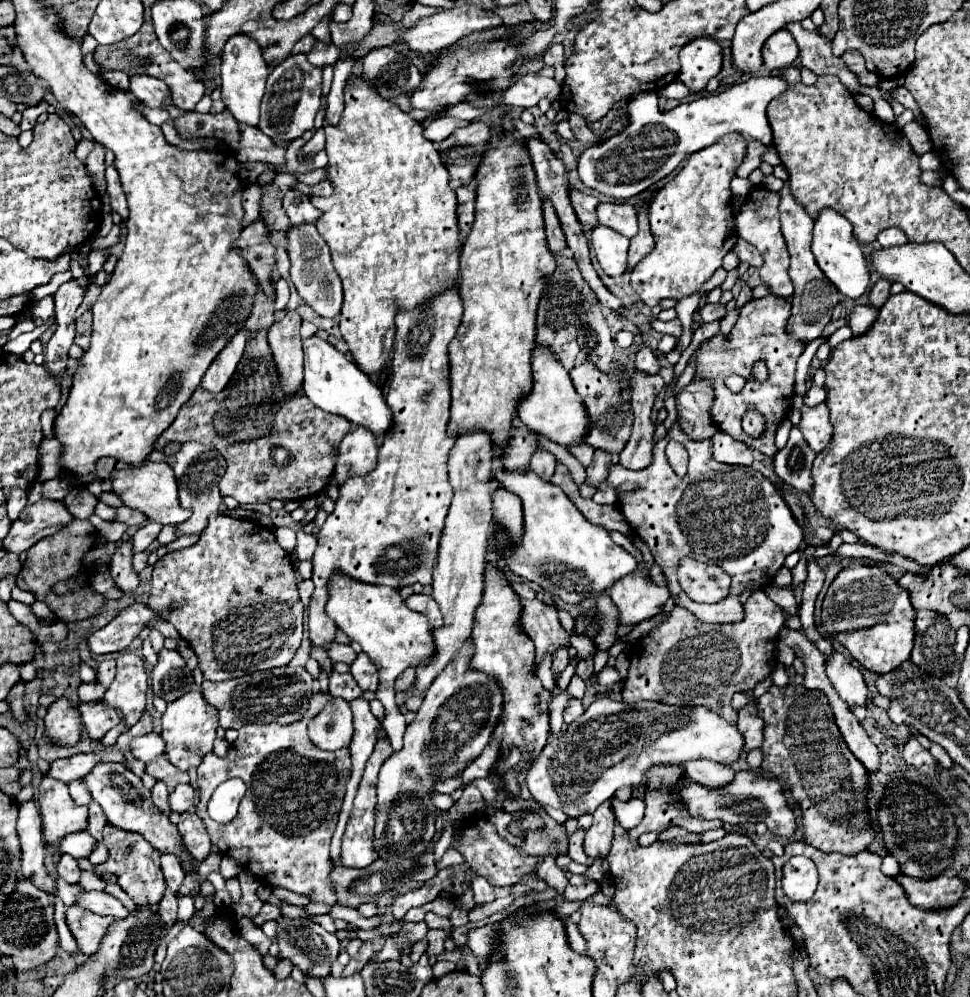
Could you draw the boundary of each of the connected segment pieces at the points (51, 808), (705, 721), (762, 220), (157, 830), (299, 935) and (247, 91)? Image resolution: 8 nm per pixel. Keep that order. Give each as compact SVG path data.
M45 777L39 785L39 807L43 817L43 841L51 845L55 855L61 855L61 841L69 833L85 831L89 809L77 807L69 795L67 783Z
M599 697L591 703L585 713L567 725L565 731L553 735L547 747L535 757L531 769L525 773L527 787L535 801L547 803L561 809L567 817L581 817L585 813L595 813L595 809L609 801L619 787L631 785L639 787L643 773L651 765L685 763L693 759L711 759L715 763L731 765L743 753L743 735L737 725L727 723L709 707L669 707L665 703L619 703L609 697Z
M755 187L749 197L745 199L741 213L737 215L737 235L745 239L747 243L755 245L765 263L759 269L761 271L761 281L771 287L771 291L779 297L791 297L793 295L793 283L789 279L789 251L785 245L785 239L781 235L781 223L779 223L779 193L769 191L767 187Z
M99 763L85 777L85 783L93 795L93 801L97 801L103 807L103 811L113 827L119 827L123 831L141 833L153 845L153 849L157 849L159 853L173 853L179 859L179 863L183 865L185 873L193 873L193 857L185 849L183 839L177 831L177 825L153 805L151 791L143 787L143 783L137 775L127 771L121 763Z
M283 919L279 921L277 929L277 943L279 943L279 959L289 959L295 967L303 971L307 977L325 979L331 973L331 963L339 955L339 939L335 933L327 933L319 923L309 919Z
M235 35L231 41L227 41L223 57L221 57L221 93L223 103L233 113L237 121L257 125L259 123L259 105L265 93L265 81L269 75L269 65L263 59L263 53L259 53L257 41L251 41L247 35Z

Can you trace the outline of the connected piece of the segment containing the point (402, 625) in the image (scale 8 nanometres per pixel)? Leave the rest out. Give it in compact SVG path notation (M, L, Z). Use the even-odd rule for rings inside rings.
M349 577L331 579L331 597L327 601L327 615L339 625L343 633L347 633L355 643L359 643L363 647L363 653L367 653L369 659L377 665L381 685L375 695L387 711L383 719L383 729L387 733L387 739L391 741L393 751L401 751L407 723L401 713L395 713L393 683L407 667L427 665L435 655L433 627L429 625L429 619L417 611L411 611L397 589L387 589L381 585L363 585L351 581Z

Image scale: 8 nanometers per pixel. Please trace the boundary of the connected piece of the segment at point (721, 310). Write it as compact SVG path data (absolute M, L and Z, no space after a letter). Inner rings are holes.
M717 303L717 305L705 305L703 309L701 309L701 319L705 321L705 323L713 323L713 321L721 321L723 317L725 317L725 305L721 305L721 303Z

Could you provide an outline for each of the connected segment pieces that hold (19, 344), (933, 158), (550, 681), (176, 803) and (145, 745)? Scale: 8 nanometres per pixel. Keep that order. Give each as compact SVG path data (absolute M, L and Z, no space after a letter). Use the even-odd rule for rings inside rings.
M55 319L49 321L49 323L41 323L39 327L35 327L35 331L23 333L23 335L19 335L17 339L11 339L3 349L9 351L9 353L15 353L15 355L23 355L23 353L31 347L31 343L33 343L35 339L39 339L39 337L41 337L47 329L51 329L53 325L55 325Z
M925 153L919 158L921 170L937 170L942 166L941 158L934 153Z
M545 657L545 659L541 661L541 665L537 667L535 675L539 677L539 681L543 683L545 689L549 689L549 691L555 689L555 677L553 677L553 671L551 671L551 657Z
M189 783L187 785L177 785L169 795L169 809L173 813L185 813L185 811L191 809L193 797L195 797L195 789Z
M149 733L149 735L143 735L143 737L131 739L129 751L131 751L131 755L133 755L135 759L139 759L139 761L143 761L143 763L149 763L149 761L157 759L159 755L163 755L165 745L163 745L161 735Z

